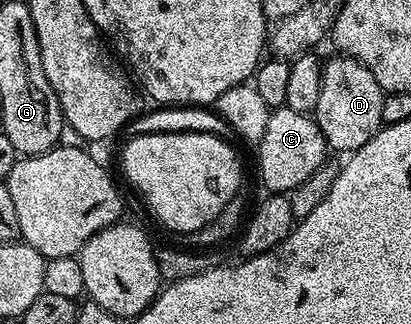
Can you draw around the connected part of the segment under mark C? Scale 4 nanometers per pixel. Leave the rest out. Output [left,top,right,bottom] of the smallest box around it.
[256,107,326,194]

